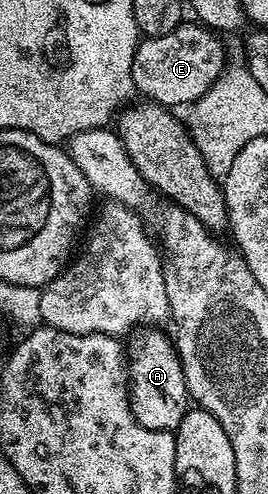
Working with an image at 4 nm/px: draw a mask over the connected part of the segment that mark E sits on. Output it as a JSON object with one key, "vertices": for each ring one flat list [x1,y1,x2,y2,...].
{"vertices":[[183,23,168,31,168,35,143,36,139,40,132,59,131,75,135,90,145,100,167,107,189,106,203,97,223,76,228,62,226,49,217,37,219,34,201,23,193,24]]}

